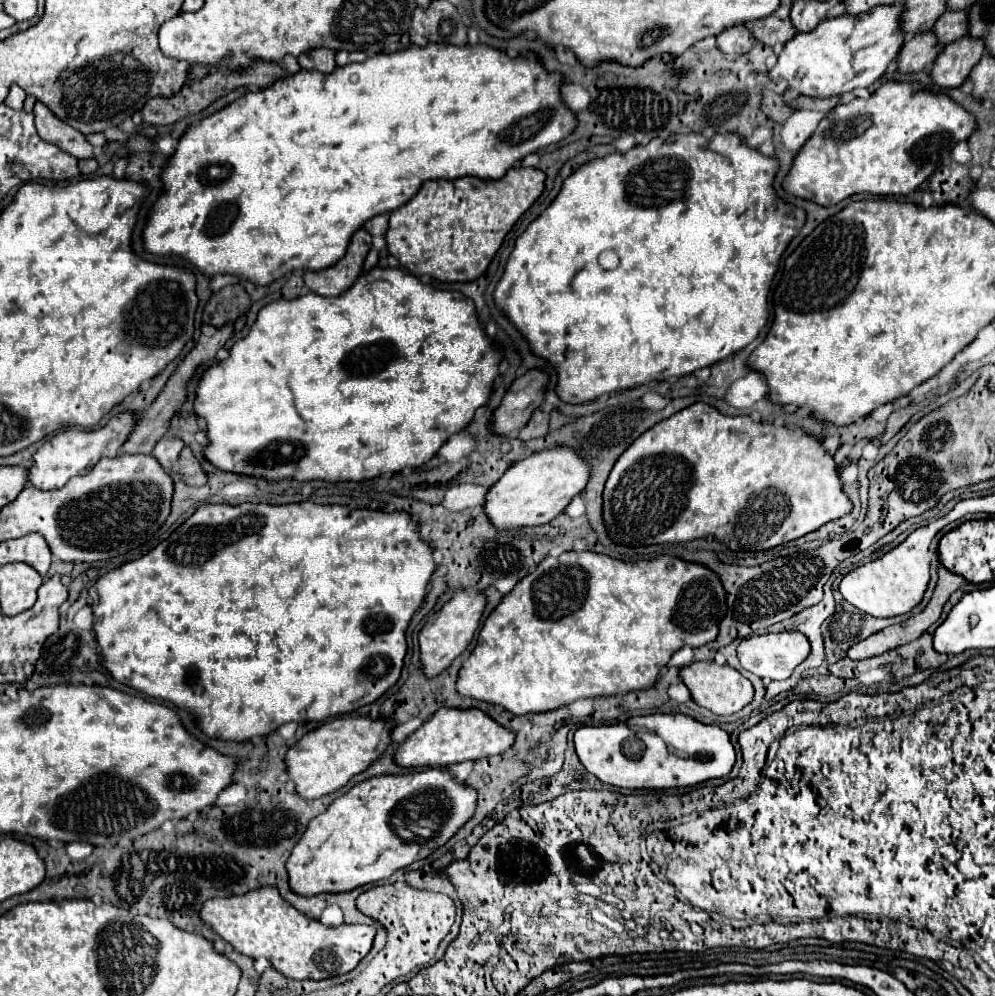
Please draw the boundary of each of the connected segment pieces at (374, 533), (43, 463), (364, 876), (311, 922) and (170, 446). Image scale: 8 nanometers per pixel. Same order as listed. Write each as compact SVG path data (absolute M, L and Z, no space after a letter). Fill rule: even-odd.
M311 501L291 505L241 503L241 505L201 505L169 539L137 561L125 563L119 569L103 575L91 589L95 633L103 653L103 667L121 683L151 695L163 697L197 715L201 729L209 737L245 741L255 735L269 735L289 721L325 721L333 715L343 715L379 699L393 687L401 675L403 659L407 655L405 631L421 607L427 585L437 563L433 561L433 547L419 535L417 523L405 511L371 511L349 509L343 505L317 505Z
M123 411L111 417L105 427L95 431L79 431L79 429L59 431L33 455L33 463L29 467L29 483L39 489L61 489L71 477L87 475L101 457L117 457L125 439L129 439L135 423L137 423L137 413Z
M427 769L409 775L379 775L357 783L351 791L337 797L325 813L311 819L307 831L287 859L289 885L299 895L345 893L367 883L391 877L395 871L409 867L419 859L427 859L443 847L465 823L473 819L477 807L477 791L467 783L455 781L447 771Z
M259 887L245 895L215 897L201 909L201 919L213 927L239 953L259 959L265 957L271 965L293 979L325 979L353 971L359 961L371 951L377 929L373 925L339 925L327 927L317 919L301 915L293 905L281 899L277 887Z
M163 437L163 439L155 445L153 455L155 455L155 459L163 465L165 471L171 471L171 467L175 465L175 461L177 461L183 445L185 445L185 443L183 443L181 439L177 439L177 437Z

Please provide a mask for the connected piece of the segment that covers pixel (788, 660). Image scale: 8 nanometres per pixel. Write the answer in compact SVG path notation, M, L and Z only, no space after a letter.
M783 631L783 633L765 633L765 635L751 635L739 643L737 657L741 661L741 667L751 671L753 675L761 679L771 681L783 681L789 679L793 669L803 663L809 657L811 643L801 635L801 631Z

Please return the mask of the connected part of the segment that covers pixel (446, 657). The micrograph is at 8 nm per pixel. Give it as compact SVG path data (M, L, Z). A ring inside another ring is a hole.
M457 591L433 617L427 619L425 627L419 633L419 647L421 647L421 663L427 673L427 677L439 675L443 669L451 665L455 657L459 657L469 643L473 641L475 631L481 627L481 617L487 605L487 597L483 591L469 593L469 591Z

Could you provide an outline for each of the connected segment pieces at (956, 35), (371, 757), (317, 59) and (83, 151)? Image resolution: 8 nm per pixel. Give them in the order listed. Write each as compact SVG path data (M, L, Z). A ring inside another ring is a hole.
M945 11L945 15L941 15L933 27L939 43L943 45L965 37L969 33L967 29L969 29L969 11Z
M341 717L309 731L297 745L287 751L287 773L295 781L297 793L303 799L319 799L321 795L341 789L353 775L365 771L391 743L391 719L371 717Z
M309 49L305 51L305 55L299 57L299 65L301 69L309 69L309 71L319 71L319 73L331 73L337 65L335 65L335 51L333 49Z
M37 101L33 113L35 113L37 133L41 139L61 147L61 151L65 151L77 159L93 159L95 157L93 145L85 139L85 135L81 135L77 129L73 129L71 125L67 125L59 117L55 117L47 105Z

